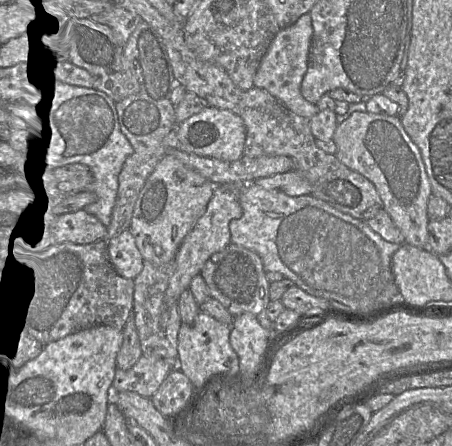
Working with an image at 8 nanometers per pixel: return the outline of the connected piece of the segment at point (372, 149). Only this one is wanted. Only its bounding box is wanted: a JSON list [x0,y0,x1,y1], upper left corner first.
[332,112,432,249]

